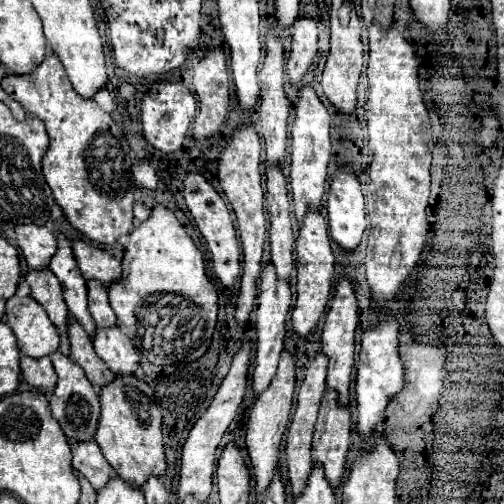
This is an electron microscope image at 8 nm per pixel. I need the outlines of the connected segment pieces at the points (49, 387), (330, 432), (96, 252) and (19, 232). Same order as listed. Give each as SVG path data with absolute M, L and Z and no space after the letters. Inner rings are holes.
M22 356L20 360L20 368L22 368L22 376L24 380L38 392L52 392L56 388L58 376L52 368L50 358L40 358L40 360L32 360L28 356Z
M326 390L320 404L320 416L316 422L312 458L322 462L326 476L334 488L338 488L344 474L346 452L350 446L350 402L340 404L334 390Z
M84 240L72 242L72 248L74 248L74 258L78 262L78 270L84 276L84 280L98 280L104 286L110 286L112 282L120 280L122 276L120 262L106 250L88 244Z
M16 226L16 238L28 266L34 270L46 270L50 258L58 250L54 234L46 226Z

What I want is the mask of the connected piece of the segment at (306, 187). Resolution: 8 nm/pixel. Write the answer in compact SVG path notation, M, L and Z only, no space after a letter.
M302 84L298 90L296 118L292 122L290 138L292 138L292 156L290 156L292 158L290 162L292 202L294 202L296 218L302 220L308 208L322 206L322 196L326 192L328 160L330 160L330 114L310 84Z

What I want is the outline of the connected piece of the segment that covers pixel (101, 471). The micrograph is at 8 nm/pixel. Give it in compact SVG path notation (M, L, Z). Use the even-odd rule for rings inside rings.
M96 442L76 444L72 454L74 454L72 458L74 470L80 472L94 486L94 490L102 490L112 478L112 466L102 456L100 446Z

